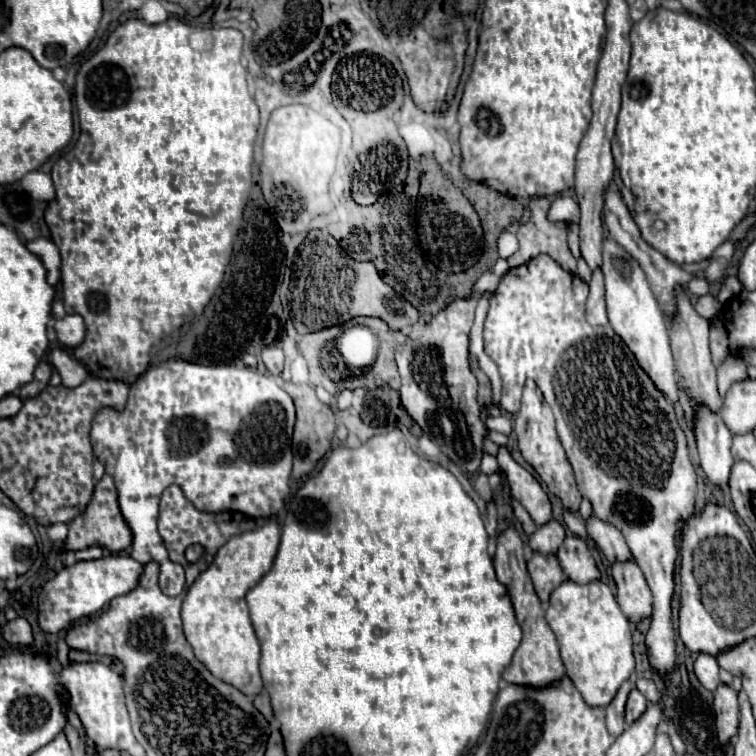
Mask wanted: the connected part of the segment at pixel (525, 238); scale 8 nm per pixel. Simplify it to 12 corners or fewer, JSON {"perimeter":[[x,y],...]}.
{"perimeter":[[533,208],[533,234],[517,234],[519,250],[507,258],[515,268],[549,254],[567,272],[575,258],[567,246],[567,226]]}

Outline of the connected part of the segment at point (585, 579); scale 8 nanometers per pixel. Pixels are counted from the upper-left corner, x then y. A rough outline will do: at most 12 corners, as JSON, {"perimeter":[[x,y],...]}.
{"perimeter":[[567,536],[557,552],[565,576],[577,584],[599,578],[585,540]]}

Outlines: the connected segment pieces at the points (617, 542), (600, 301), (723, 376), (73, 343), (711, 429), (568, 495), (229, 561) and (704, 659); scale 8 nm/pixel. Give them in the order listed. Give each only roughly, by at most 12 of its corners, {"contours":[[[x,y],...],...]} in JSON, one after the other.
{"contours":[[[587,520],[589,536],[609,562],[633,560],[615,526]],[[593,270],[587,298],[587,322],[607,324],[601,270]],[[729,356],[717,368],[719,392],[731,384],[747,380],[747,364]],[[77,314],[55,320],[57,338],[65,348],[85,340],[85,324]],[[721,416],[695,424],[701,468],[727,488],[733,456],[731,432]],[[525,382],[513,431],[525,462],[577,514],[583,496],[553,412]],[[275,520],[233,536],[181,608],[197,660],[263,690],[245,594],[279,548]],[[699,654],[695,674],[707,690],[719,686],[719,664],[711,654]]]}

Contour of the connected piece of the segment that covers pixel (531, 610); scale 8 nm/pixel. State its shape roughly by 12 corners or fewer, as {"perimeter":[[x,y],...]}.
{"perimeter":[[513,526],[493,564],[523,640],[503,678],[543,688],[565,674]]}

